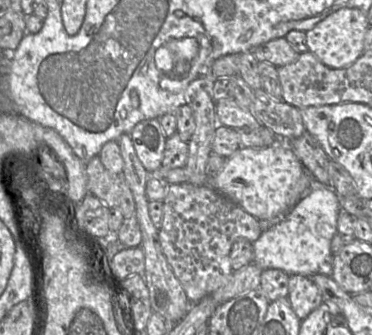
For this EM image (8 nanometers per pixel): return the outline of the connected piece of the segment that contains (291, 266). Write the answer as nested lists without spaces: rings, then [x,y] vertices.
[[[314,181],[314,187],[300,198],[287,215],[281,218],[278,223],[263,231],[261,236],[253,242],[254,263],[263,270],[274,268],[290,275],[312,276],[323,274],[331,276],[334,257],[331,252],[331,240],[338,234],[337,221],[340,210],[341,206],[336,192],[331,187]]]

